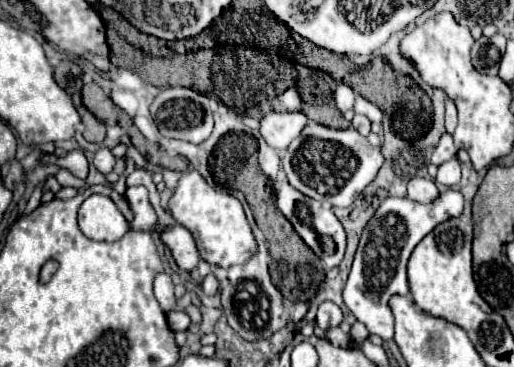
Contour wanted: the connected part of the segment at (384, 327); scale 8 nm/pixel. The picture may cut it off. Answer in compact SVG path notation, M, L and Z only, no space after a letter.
M447 188L431 204L419 204L407 198L387 198L381 202L369 224L361 234L361 242L349 272L349 280L343 290L345 306L355 314L359 322L367 326L371 334L383 340L393 338L393 314L387 306L391 294L409 294L407 260L413 248L441 222L461 216L463 194Z

